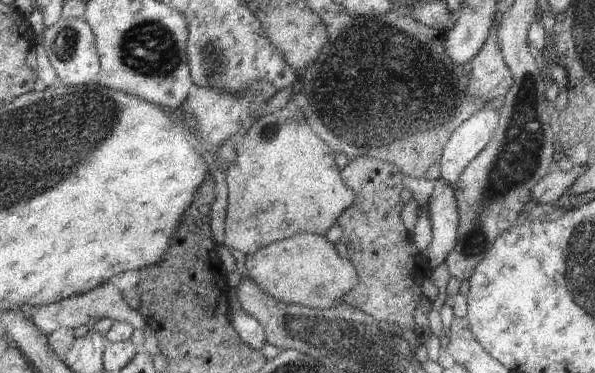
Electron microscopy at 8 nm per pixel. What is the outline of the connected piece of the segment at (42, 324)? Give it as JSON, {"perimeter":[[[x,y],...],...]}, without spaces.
{"perimeter":[[[111,282],[85,294],[75,295],[50,305],[33,307],[30,312],[38,329],[48,337],[57,332],[61,326],[72,329],[79,328],[79,326],[91,327],[95,322],[105,320],[105,318],[110,318],[112,321],[127,321],[137,330],[143,329],[147,325],[146,318],[141,312],[131,307],[129,301],[123,298],[123,294]]]}

